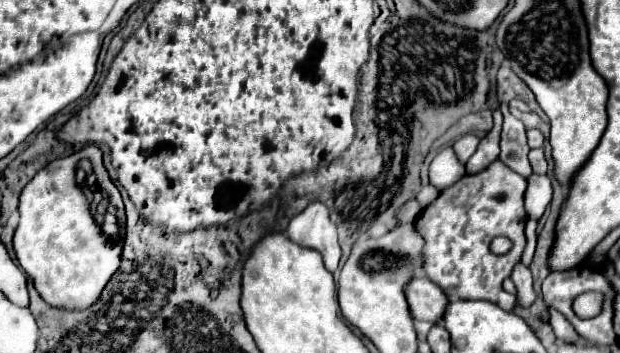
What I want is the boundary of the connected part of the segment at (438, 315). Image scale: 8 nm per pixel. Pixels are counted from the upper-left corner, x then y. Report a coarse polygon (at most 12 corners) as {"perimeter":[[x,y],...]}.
{"perimeter":[[427,277],[405,287],[415,319],[441,323],[449,297]]}

